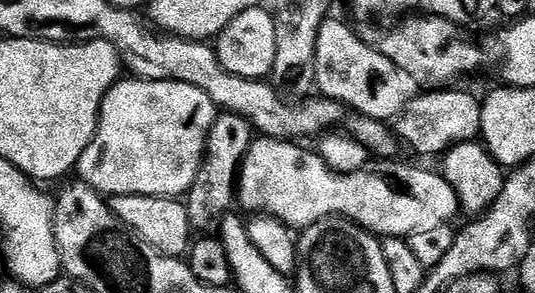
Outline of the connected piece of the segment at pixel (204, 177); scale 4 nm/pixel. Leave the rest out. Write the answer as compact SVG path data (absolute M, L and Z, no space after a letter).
M222 112L210 127L206 152L202 156L202 165L196 174L196 182L190 187L185 197L186 213L190 219L190 227L195 233L210 234L221 225L224 217L236 204L236 185L238 169L251 144L256 139L254 125L249 124L243 116L231 112Z

